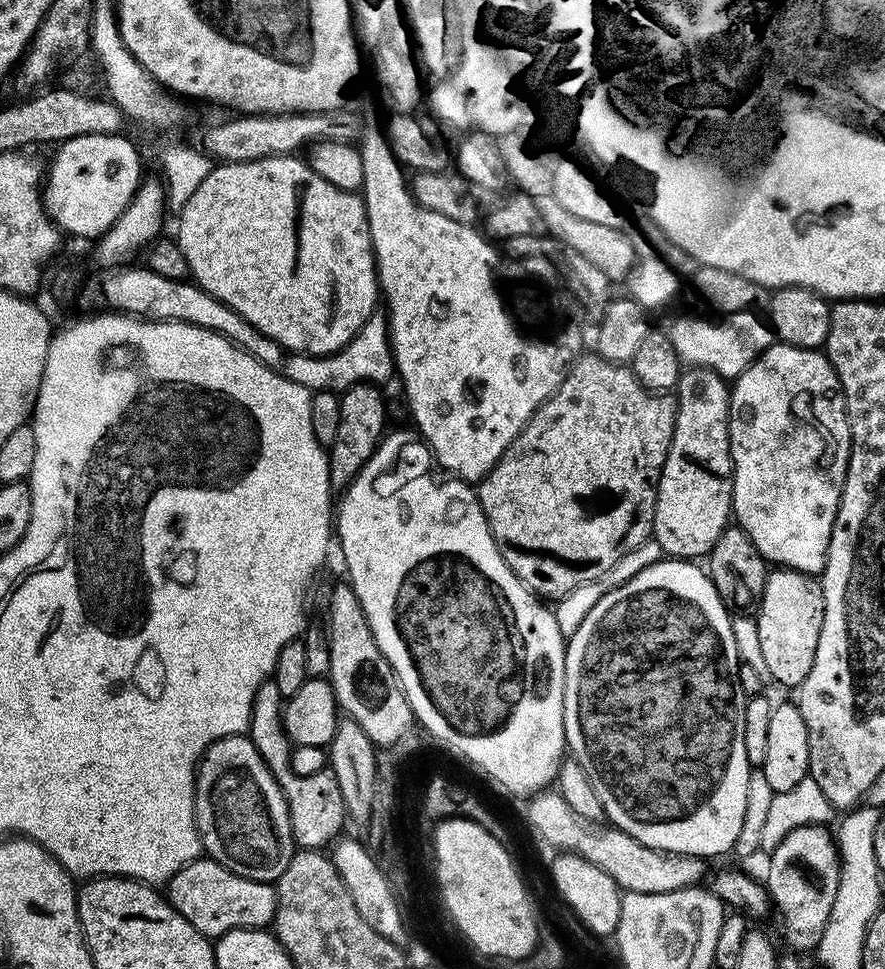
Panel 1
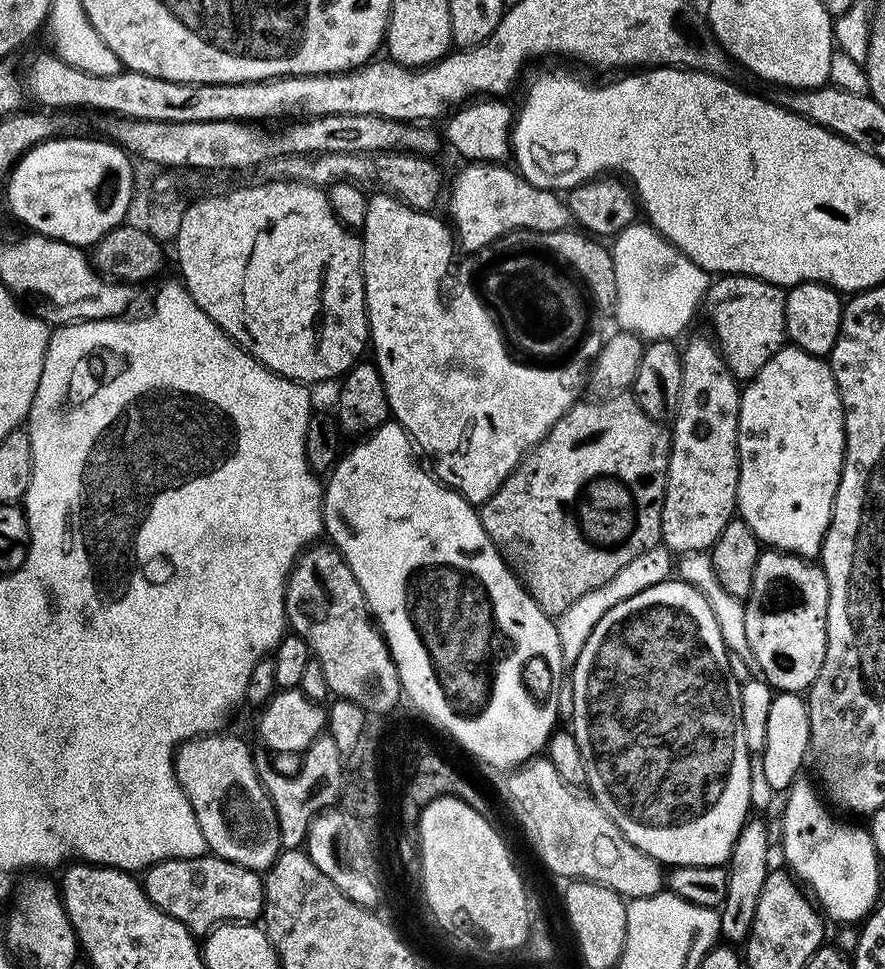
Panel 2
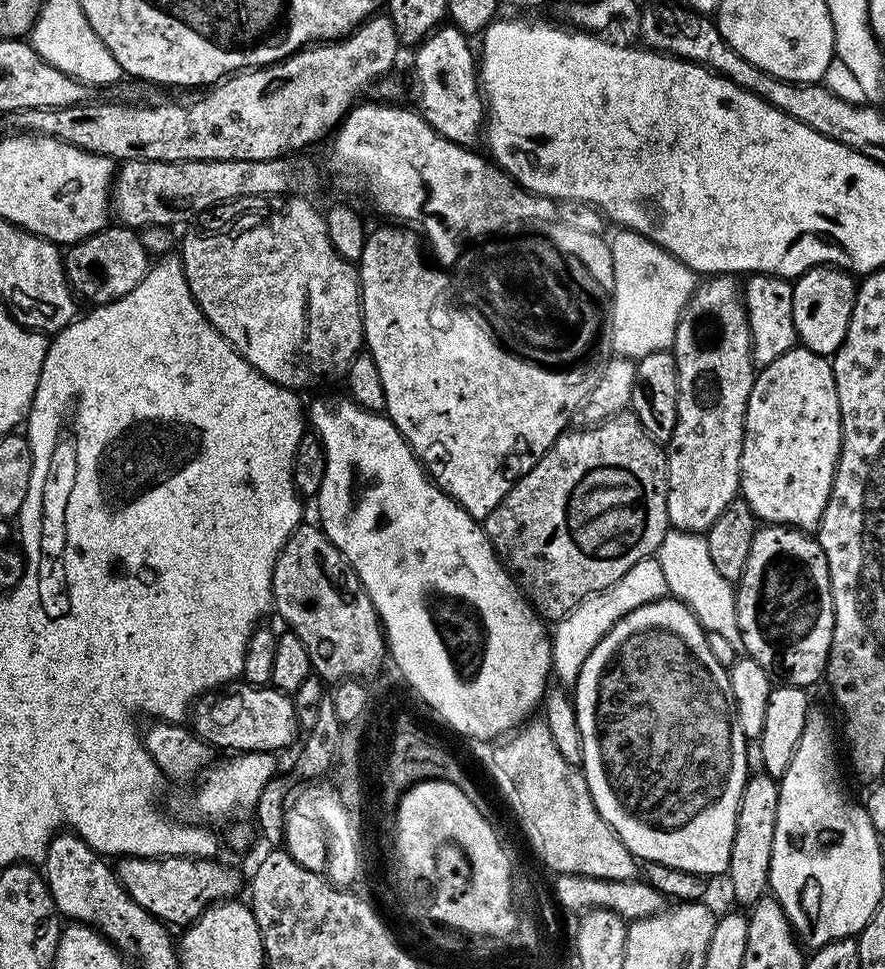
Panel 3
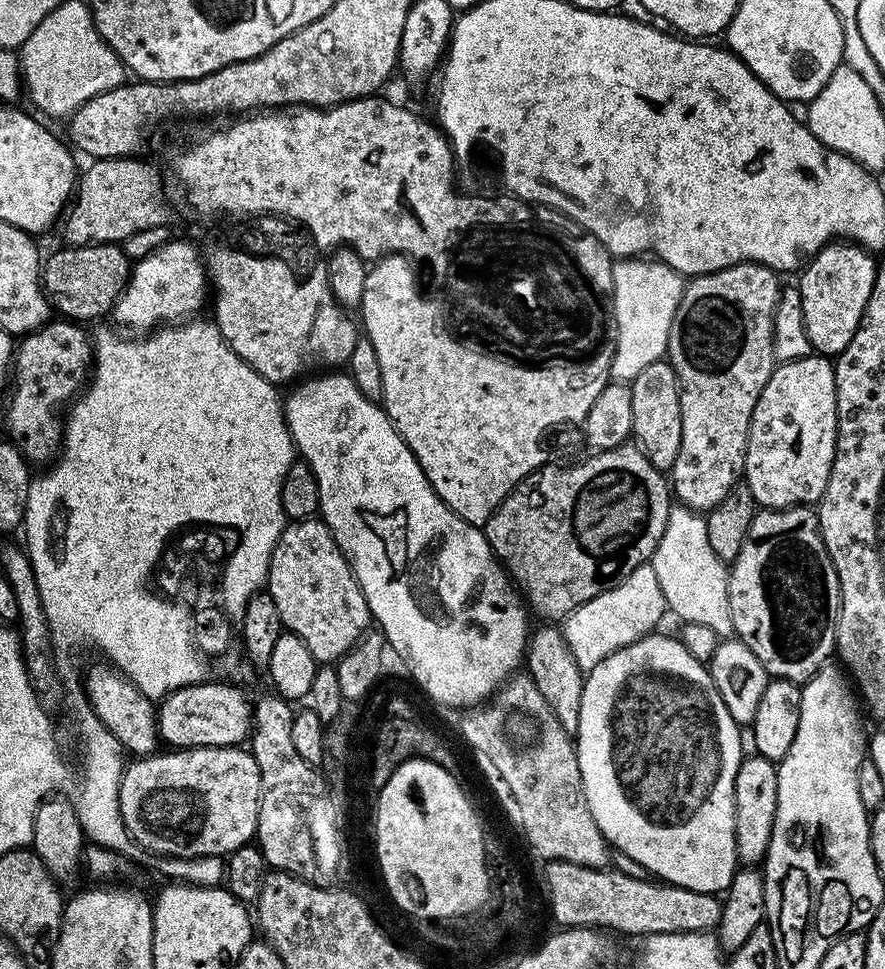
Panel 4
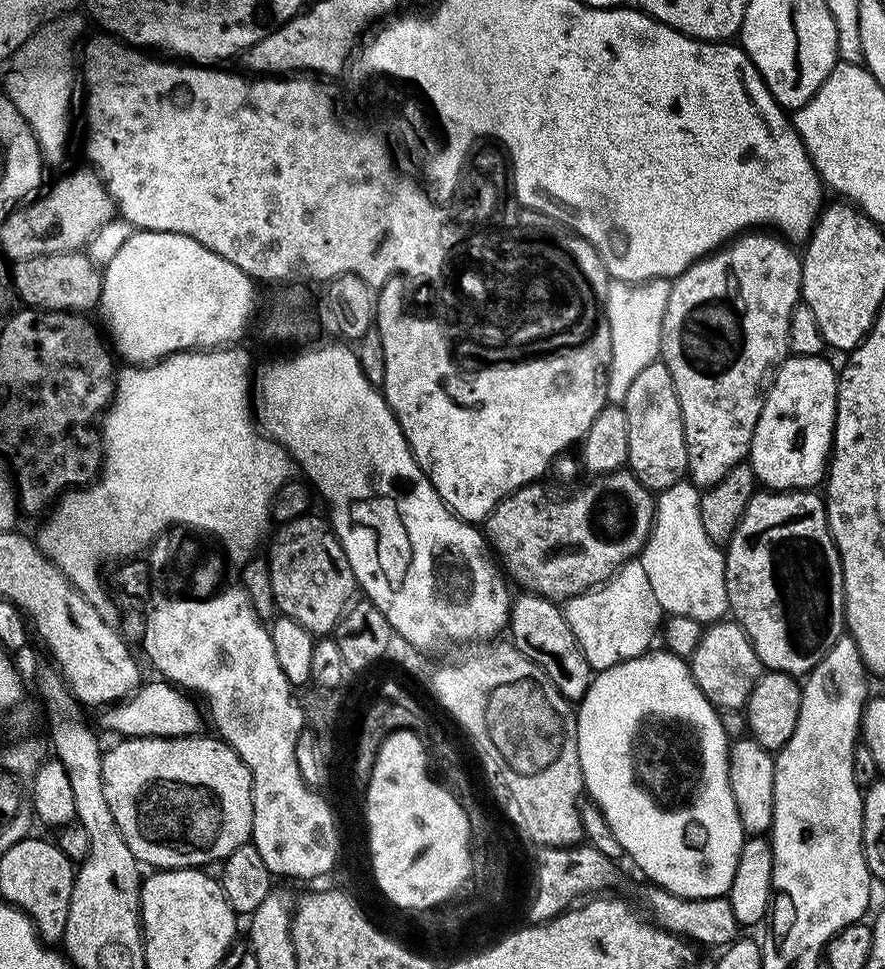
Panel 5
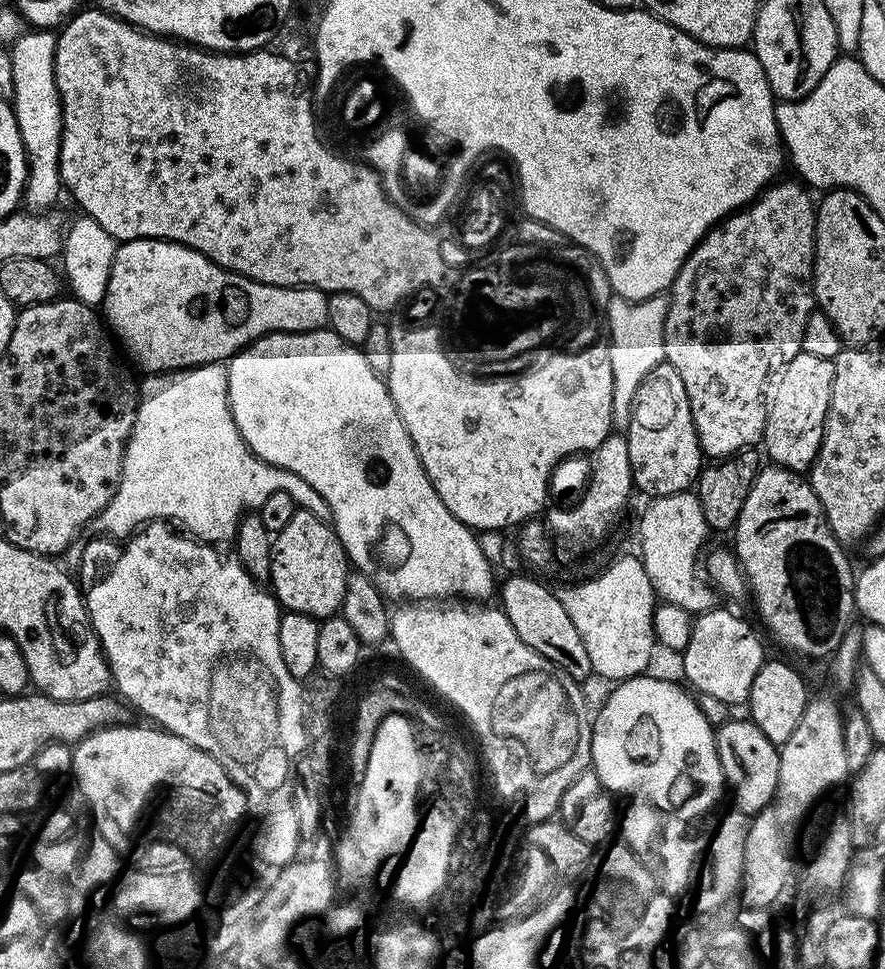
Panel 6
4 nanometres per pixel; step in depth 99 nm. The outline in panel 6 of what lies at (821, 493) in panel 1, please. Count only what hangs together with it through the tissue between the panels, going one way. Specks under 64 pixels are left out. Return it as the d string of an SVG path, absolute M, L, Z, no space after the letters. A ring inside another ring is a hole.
M801 351L778 373L774 391L770 396L766 430L762 441L763 455L771 463L801 474L811 469L820 444L824 440L824 423L830 410L830 394L833 386L833 361L818 358L815 354Z

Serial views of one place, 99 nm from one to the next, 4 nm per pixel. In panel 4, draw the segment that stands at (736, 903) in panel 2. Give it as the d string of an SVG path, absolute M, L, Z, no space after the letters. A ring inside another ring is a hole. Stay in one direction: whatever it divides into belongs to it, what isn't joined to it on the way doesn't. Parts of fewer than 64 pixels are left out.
M745 756L738 766L738 778L734 778L734 830L736 831L736 858L741 865L756 866L768 852L770 838L774 834L774 818L778 810L777 765L765 756Z

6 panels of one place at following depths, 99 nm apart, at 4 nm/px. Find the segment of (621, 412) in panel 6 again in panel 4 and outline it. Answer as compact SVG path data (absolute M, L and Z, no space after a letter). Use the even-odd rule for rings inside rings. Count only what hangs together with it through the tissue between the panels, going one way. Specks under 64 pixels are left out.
M620 258L614 263L614 286L610 293L616 311L616 353L612 363L612 380L630 382L650 362L665 359L674 314L684 297L685 277L655 258Z

